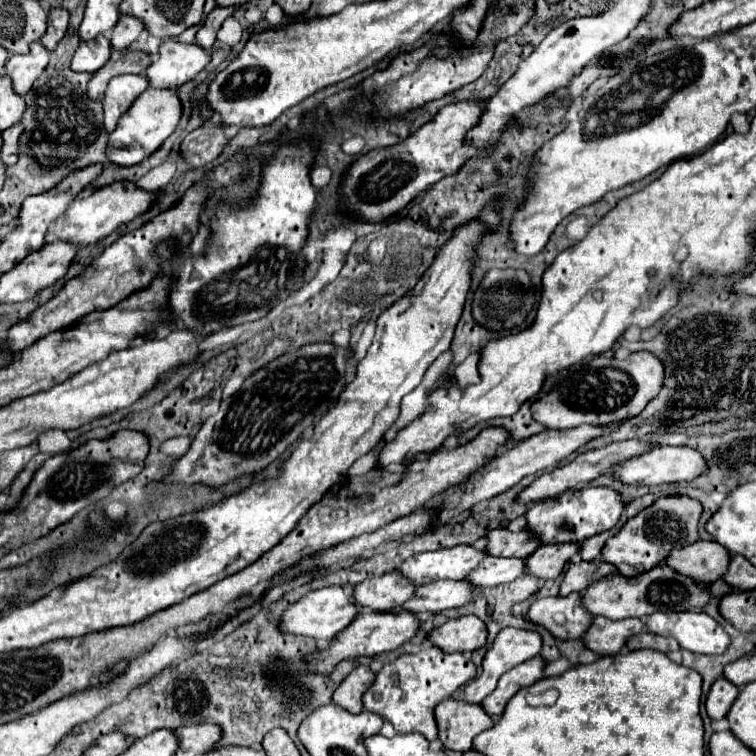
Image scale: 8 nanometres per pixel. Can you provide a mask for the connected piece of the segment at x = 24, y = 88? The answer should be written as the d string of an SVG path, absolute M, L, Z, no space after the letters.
M39 41L31 45L31 51L27 55L9 57L5 69L7 69L7 75L13 79L13 89L19 95L25 95L33 87L33 81L41 77L41 73L45 71L45 65L49 63L49 57L51 53Z

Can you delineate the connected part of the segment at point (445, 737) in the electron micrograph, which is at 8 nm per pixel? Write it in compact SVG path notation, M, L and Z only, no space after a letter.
M447 699L437 705L435 711L439 723L439 739L443 747L455 751L469 751L473 747L473 737L493 725L493 719L477 703L467 703L461 699Z

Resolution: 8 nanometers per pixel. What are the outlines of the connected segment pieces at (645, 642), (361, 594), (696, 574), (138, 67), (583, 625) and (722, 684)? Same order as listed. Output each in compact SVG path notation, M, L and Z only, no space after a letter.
M641 633L637 637L631 637L627 641L627 647L631 651L635 649L653 649L653 651L661 651L661 653L669 653L671 651L671 645L669 645L669 639L661 637L661 635L655 635L655 633Z
M399 571L365 579L355 585L355 603L371 611L401 611L401 605L413 597L413 583Z
M697 541L685 549L675 549L665 563L677 573L709 585L723 577L725 569L729 569L729 549L717 545L717 541Z
M125 49L121 53L113 51L111 59L89 81L89 97L99 99L113 77L123 73L145 73L149 65L151 65L151 57L147 51L131 51L131 49Z
M581 595L543 597L527 611L527 619L549 629L557 639L581 639L589 629L593 615L583 607Z
M719 677L711 691L709 691L709 697L705 701L705 707L707 707L707 715L711 719L725 719L733 701L739 697L739 689L727 681L725 677Z

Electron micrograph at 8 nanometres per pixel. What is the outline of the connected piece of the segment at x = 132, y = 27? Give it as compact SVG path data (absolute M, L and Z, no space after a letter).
M123 15L111 33L111 45L115 49L125 49L141 35L143 29L145 29L145 25L143 25L143 21L139 21L139 17Z

